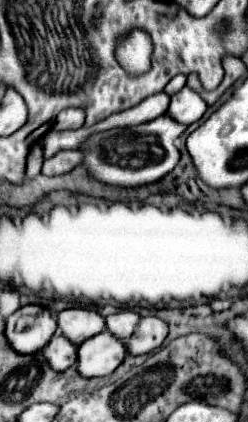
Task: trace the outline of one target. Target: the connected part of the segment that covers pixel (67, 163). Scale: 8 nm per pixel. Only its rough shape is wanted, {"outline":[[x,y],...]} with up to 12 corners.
{"outline":[[64,150],[46,158],[42,174],[58,176],[80,164],[82,154]]}

